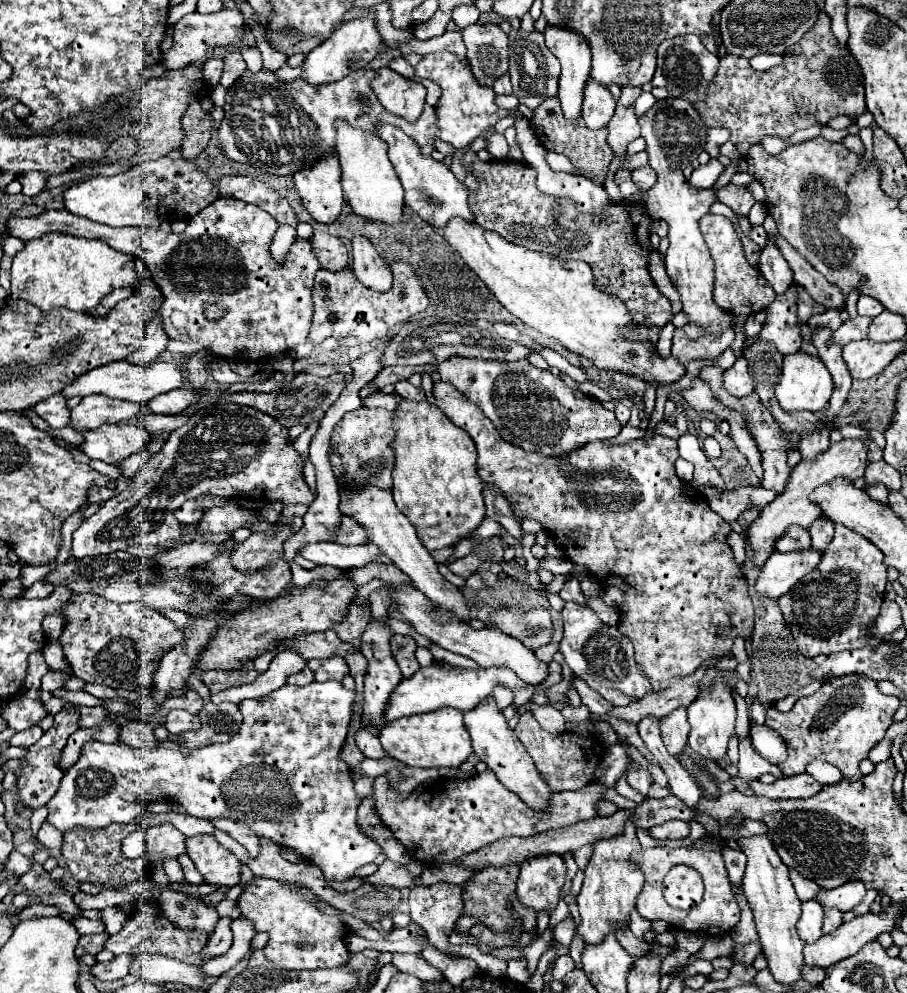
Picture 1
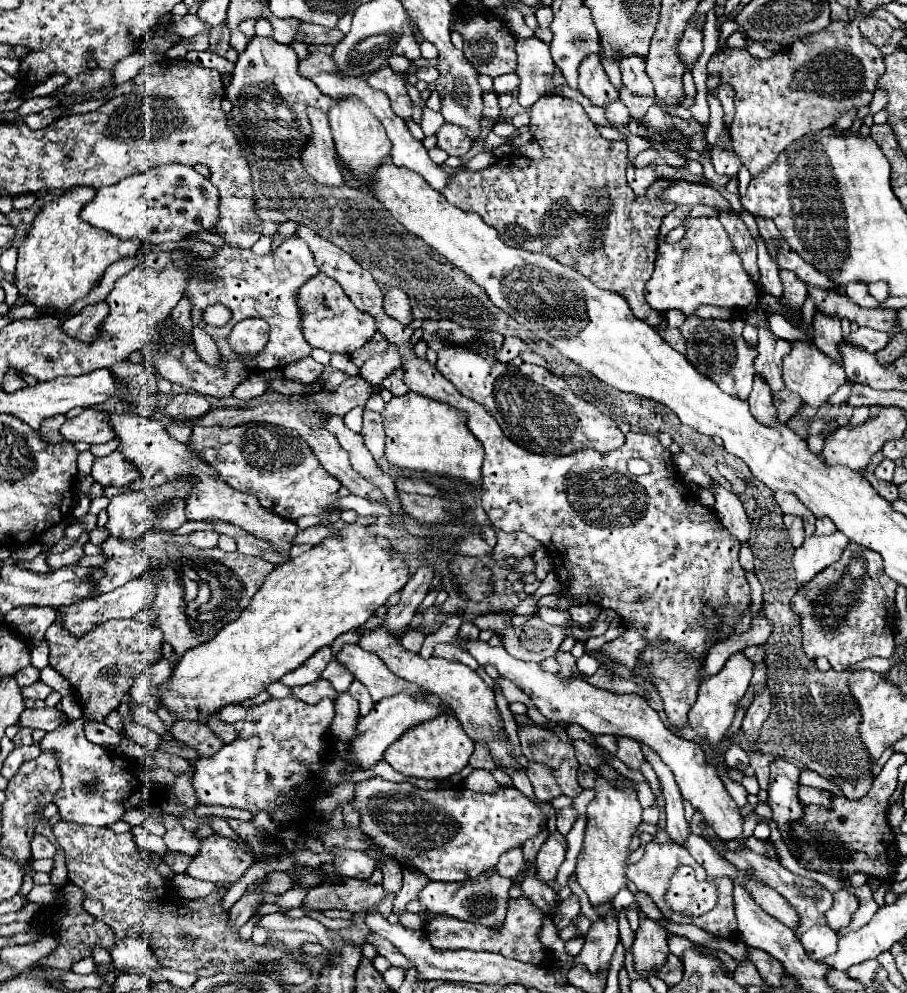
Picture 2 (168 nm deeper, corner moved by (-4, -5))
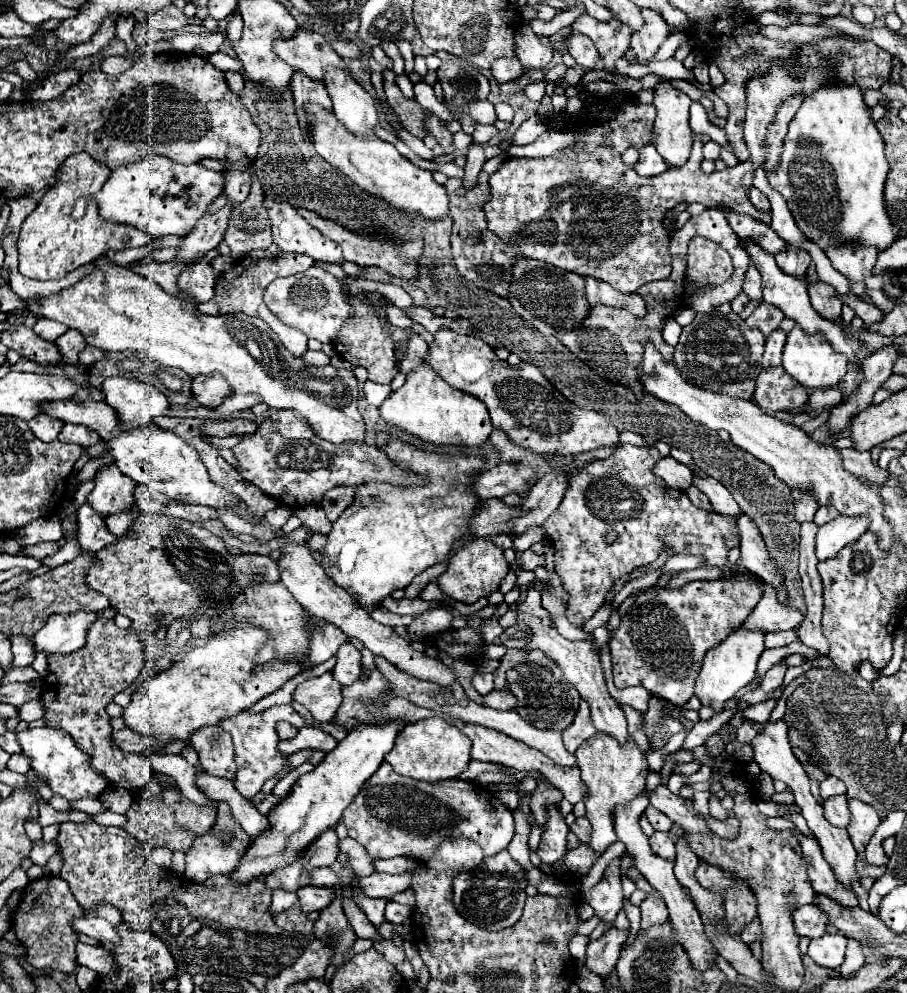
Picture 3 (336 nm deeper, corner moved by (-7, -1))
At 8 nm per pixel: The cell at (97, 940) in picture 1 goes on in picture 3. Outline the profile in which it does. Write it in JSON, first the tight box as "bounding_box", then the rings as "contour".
{"bounding_box":[13,876,85,974],"contour":[[[43,876],[41,880],[31,882],[23,890],[21,904],[13,916],[13,932],[27,948],[27,962],[37,970],[51,968],[65,974],[73,972],[77,968],[77,932],[73,930],[71,922],[83,914],[85,910],[79,906],[69,890],[69,884],[61,876]]]}

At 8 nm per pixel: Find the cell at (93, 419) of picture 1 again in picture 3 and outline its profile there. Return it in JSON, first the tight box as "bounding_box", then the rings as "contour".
{"bounding_box":[59,424,101,446],"contour":[[[65,424],[59,432],[59,440],[79,446],[95,446],[101,442],[101,436],[83,424]]]}

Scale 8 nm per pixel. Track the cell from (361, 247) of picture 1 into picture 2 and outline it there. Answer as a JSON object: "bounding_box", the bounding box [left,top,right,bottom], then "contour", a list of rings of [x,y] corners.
{"bounding_box":[384,288,414,326],"contour":[[[388,288],[388,294],[384,294],[384,310],[390,318],[398,320],[404,326],[408,326],[414,320],[408,296],[398,288]]]}

